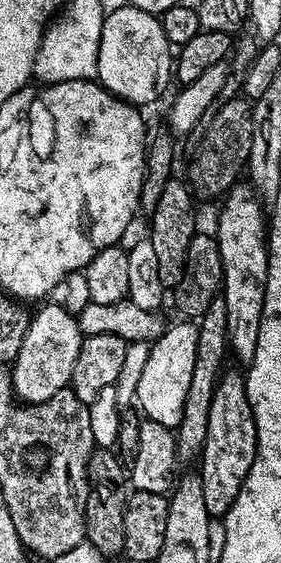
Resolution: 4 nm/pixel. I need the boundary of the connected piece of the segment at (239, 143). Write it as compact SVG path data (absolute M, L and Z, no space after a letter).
M239 98L218 104L216 111L209 117L205 128L206 133L203 134L202 141L198 144L198 153L195 154L194 161L190 164L188 184L199 197L201 197L200 195L219 195L218 197L221 197L234 187L243 171L248 154L252 150L251 101Z

